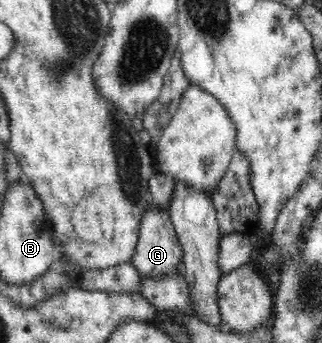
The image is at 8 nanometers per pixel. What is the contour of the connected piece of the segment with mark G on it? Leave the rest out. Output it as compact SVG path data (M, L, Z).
M152 205L147 208L141 216L141 224L139 224L139 242L133 254L132 263L137 267L141 276L149 278L149 276L168 276L175 274L183 264L183 249L168 211L161 210L160 208Z

